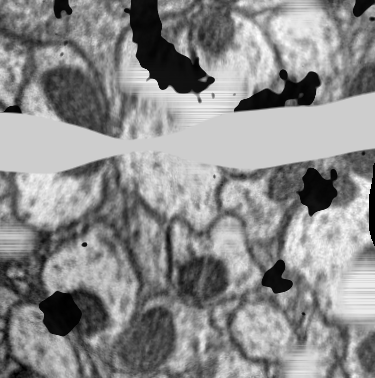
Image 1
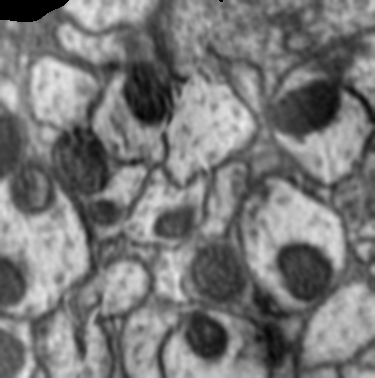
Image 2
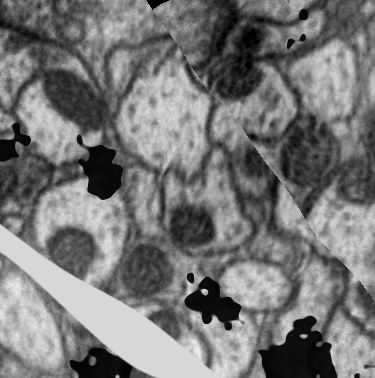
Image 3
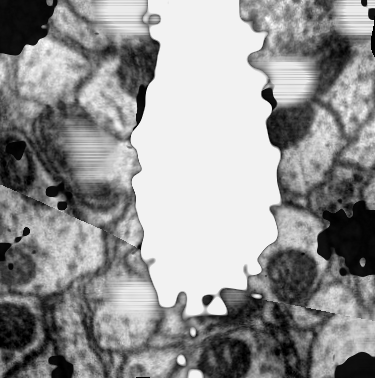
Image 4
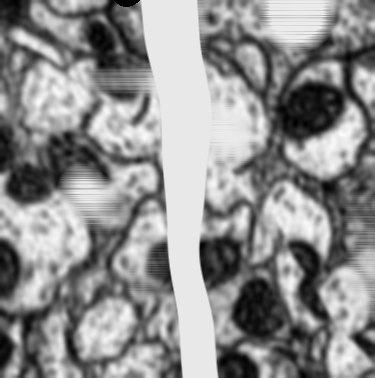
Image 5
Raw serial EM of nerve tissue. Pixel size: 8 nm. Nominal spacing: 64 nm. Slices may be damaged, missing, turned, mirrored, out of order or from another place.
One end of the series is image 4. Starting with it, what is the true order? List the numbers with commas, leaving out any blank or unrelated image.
4, 2, 3, 5, 1

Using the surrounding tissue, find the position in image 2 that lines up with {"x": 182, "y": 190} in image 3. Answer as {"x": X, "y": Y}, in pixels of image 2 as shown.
{"x": 187, "y": 191}

